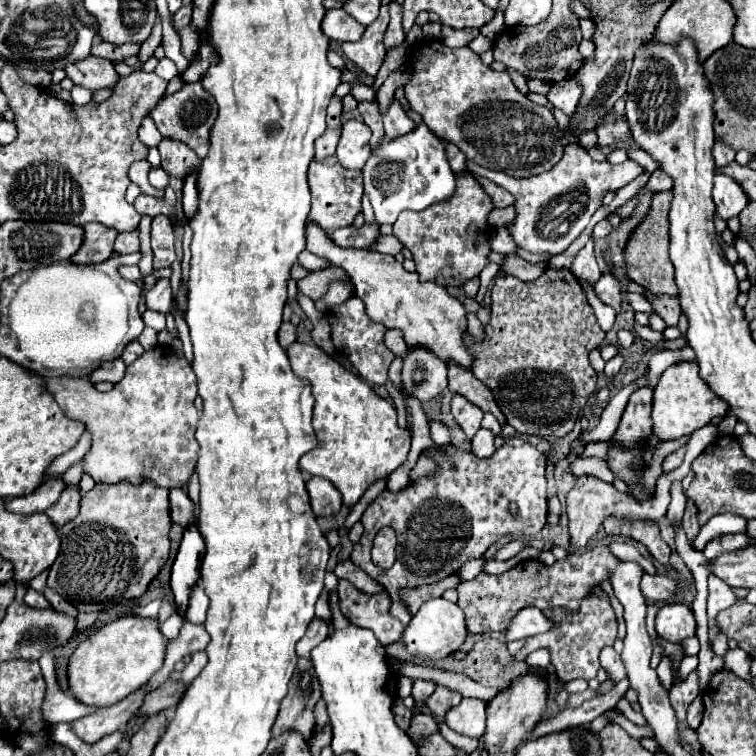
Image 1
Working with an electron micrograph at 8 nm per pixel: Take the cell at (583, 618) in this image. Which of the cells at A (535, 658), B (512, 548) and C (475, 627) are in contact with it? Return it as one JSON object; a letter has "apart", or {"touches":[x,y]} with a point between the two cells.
{"A":{"touches":[540,648]},"B":"apart","C":{"touches":[576,612]}}

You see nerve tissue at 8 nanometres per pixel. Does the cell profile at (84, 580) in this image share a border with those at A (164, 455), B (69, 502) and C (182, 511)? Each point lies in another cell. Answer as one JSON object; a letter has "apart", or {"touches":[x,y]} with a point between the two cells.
{"A":{"touches":[134,483]},"B":{"touches":[75,515]},"C":{"touches":[169,505]}}

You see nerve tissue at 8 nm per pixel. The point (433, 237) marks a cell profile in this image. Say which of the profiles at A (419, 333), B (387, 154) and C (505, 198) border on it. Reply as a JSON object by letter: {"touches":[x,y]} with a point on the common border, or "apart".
{"A":{"touches":[429,280]},"B":{"touches":[429,205]},"C":{"touches":[483,190]}}

